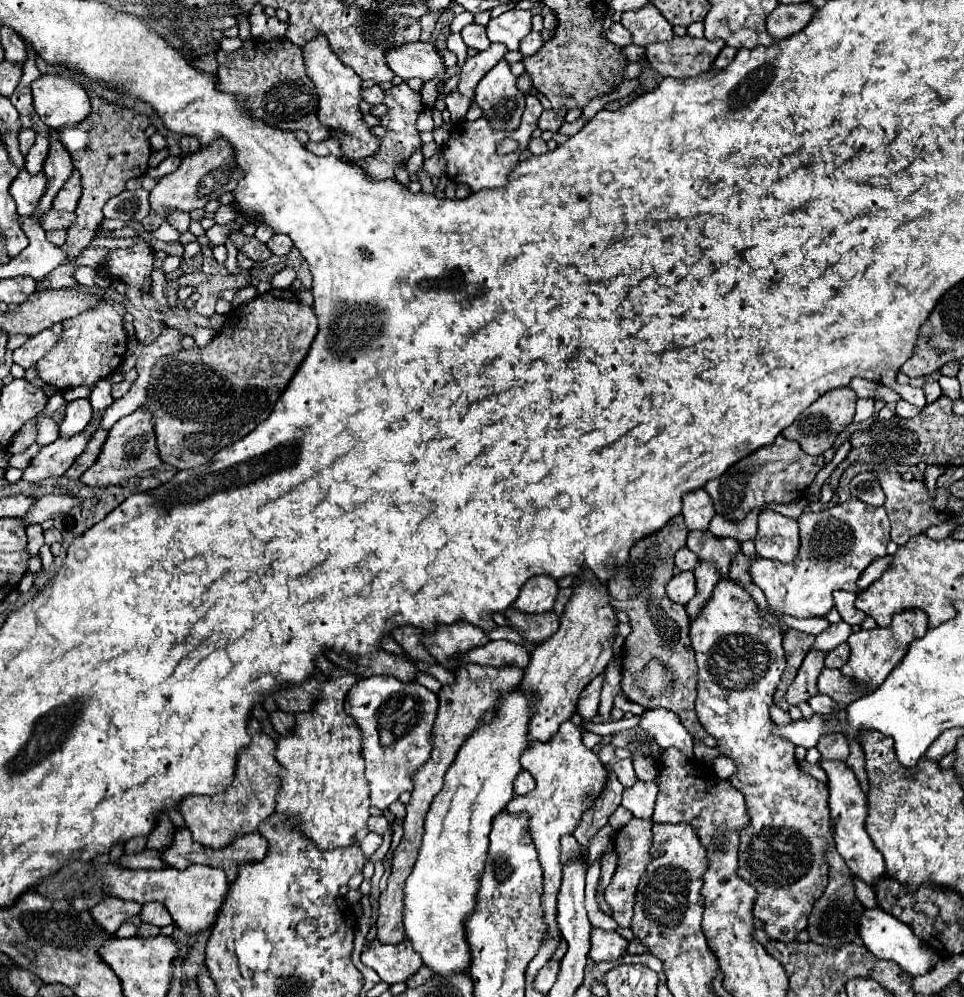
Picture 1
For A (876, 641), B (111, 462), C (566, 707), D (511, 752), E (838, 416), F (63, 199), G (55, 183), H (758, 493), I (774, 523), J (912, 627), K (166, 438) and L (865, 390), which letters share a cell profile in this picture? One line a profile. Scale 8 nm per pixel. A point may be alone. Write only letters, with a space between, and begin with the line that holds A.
A J
B
C
D
E
F
G
H
I
K
L

